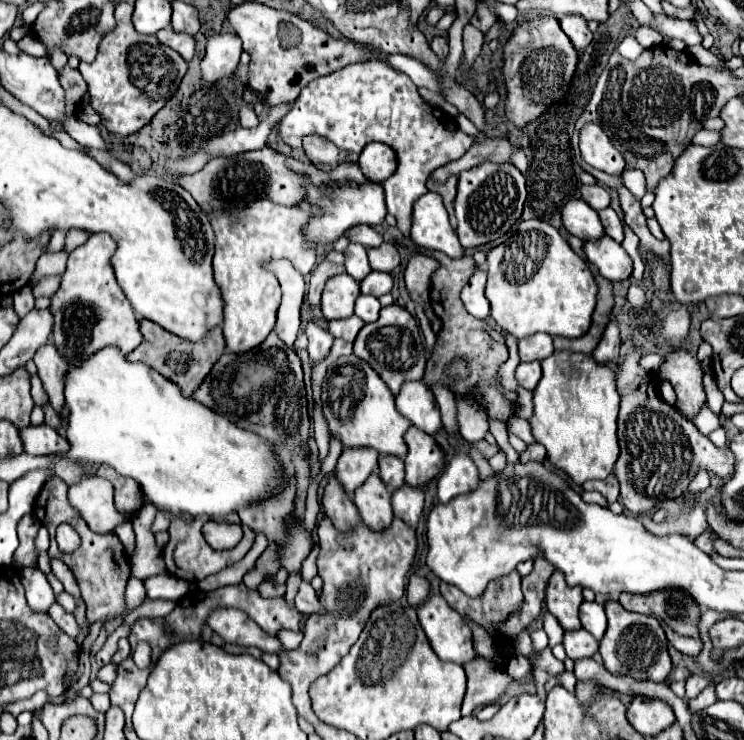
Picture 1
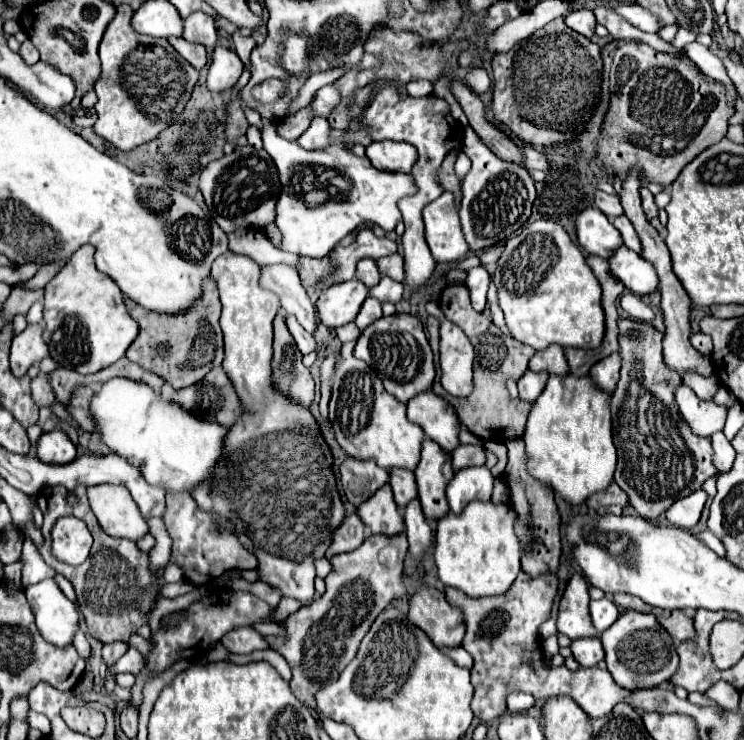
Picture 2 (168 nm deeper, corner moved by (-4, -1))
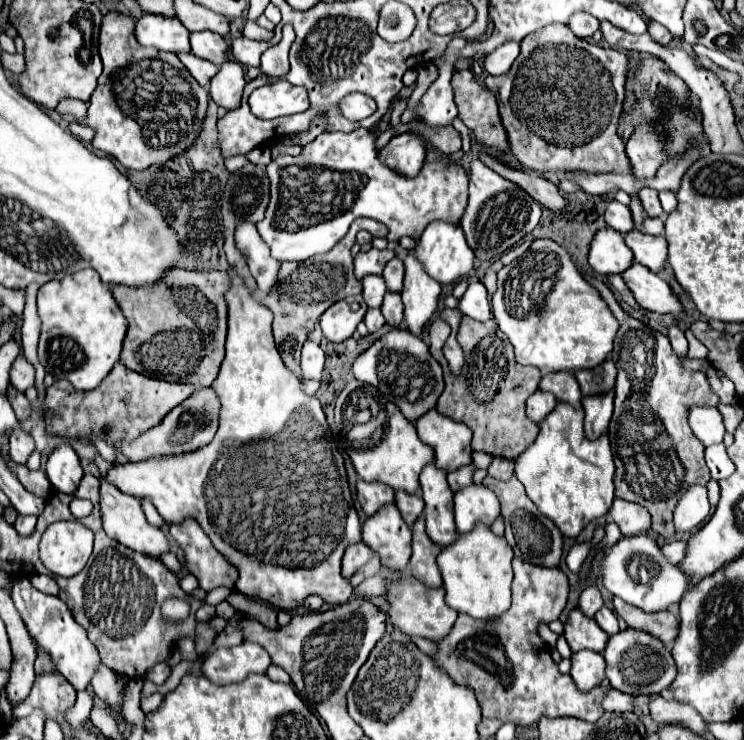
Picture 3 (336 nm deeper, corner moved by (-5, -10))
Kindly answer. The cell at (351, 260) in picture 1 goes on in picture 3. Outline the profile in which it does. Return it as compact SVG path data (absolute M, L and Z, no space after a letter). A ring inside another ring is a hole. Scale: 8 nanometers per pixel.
M381 276L363 278L363 298L369 308L381 308L385 292L387 292L387 286Z

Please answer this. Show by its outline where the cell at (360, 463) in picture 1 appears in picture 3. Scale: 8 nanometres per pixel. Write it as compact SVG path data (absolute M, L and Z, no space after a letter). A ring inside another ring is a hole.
M357 480L357 496L367 516L373 516L381 506L395 502L393 488L377 482L365 482L365 480Z

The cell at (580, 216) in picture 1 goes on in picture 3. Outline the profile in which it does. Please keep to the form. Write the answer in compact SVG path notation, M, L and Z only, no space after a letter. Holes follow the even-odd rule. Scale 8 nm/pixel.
M603 228L593 236L589 250L589 264L597 274L623 274L633 264L631 248L625 246L623 234L613 228Z

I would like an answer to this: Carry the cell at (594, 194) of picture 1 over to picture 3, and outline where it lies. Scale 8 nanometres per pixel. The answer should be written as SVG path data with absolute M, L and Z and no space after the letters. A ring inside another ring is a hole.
M617 200L609 202L609 206L605 210L605 222L621 234L627 234L629 230L633 230L633 216L631 216L629 206L625 206Z

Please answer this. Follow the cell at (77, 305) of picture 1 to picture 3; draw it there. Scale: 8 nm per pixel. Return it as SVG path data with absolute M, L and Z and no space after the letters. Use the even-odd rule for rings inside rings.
M79 270L63 280L51 280L39 288L37 310L41 318L41 338L39 338L39 362L55 378L69 380L77 390L93 390L111 372L113 364L119 360L123 338L127 332L127 320L121 314L111 288L99 280L95 270Z

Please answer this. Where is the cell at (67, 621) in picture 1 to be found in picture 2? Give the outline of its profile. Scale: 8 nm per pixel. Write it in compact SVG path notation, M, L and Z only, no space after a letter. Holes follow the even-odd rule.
M78 631L78 633L74 635L72 645L76 647L76 651L78 651L84 659L90 657L90 645L88 645L88 641L86 641L86 637L84 637L84 631Z

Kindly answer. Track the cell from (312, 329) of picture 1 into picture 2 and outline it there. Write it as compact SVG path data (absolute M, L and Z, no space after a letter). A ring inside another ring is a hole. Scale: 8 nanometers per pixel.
M268 265L262 267L262 287L274 291L286 313L296 315L298 323L308 331L308 333L316 333L318 329L318 317L316 317L316 307L310 301L306 289L300 283L298 273L288 267L288 265Z

